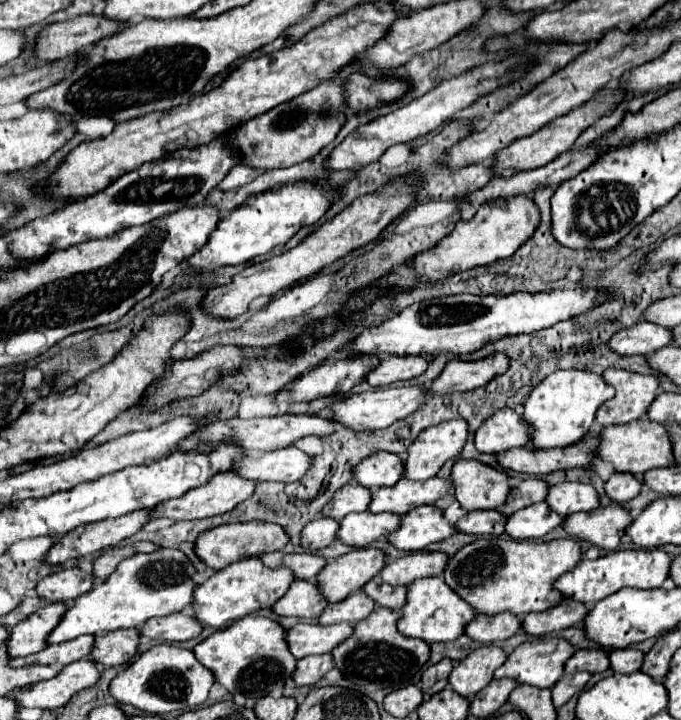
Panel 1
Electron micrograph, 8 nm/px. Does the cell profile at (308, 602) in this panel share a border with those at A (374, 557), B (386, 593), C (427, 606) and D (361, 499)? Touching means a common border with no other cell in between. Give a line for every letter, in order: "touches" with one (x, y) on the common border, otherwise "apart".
A: touches (321, 591)
B: apart
C: apart
D: apart

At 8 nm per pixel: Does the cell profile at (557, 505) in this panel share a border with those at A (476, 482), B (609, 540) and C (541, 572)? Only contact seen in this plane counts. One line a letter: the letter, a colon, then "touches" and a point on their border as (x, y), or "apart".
A: apart
B: touches (583, 511)
C: apart

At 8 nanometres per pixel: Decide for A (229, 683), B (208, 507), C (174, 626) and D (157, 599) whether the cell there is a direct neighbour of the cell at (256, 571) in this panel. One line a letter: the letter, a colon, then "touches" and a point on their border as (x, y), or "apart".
A: touches (230, 623)
B: apart
C: touches (196, 618)
D: touches (193, 597)

